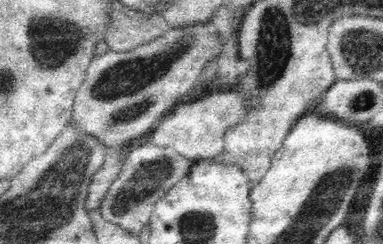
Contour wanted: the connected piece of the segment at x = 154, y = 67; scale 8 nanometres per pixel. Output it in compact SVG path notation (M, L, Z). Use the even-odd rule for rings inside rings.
M213 23L192 25L186 29L169 29L166 35L139 45L125 52L106 50L104 55L96 55L90 61L86 79L76 94L71 121L77 129L100 140L106 149L139 143L144 134L154 129L182 97L187 97L197 87L199 76L213 66L222 54L222 40Z

